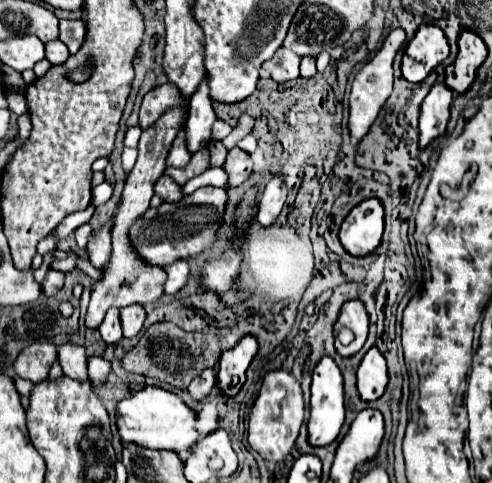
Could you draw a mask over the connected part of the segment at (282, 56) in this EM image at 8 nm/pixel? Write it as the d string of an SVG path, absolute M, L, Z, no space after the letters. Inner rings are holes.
M280 48L280 52L276 52L276 56L264 64L264 70L278 84L290 82L300 76L300 58L294 52Z

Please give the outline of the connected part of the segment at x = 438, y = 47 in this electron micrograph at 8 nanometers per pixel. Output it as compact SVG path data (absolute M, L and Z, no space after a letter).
M420 26L403 56L401 71L408 82L422 82L450 54L448 40L438 26Z

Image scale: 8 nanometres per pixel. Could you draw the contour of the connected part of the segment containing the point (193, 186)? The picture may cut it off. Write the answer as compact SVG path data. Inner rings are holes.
M213 167L207 169L205 172L189 180L183 187L182 192L184 196L192 194L196 189L203 186L214 186L225 188L228 177L222 167Z

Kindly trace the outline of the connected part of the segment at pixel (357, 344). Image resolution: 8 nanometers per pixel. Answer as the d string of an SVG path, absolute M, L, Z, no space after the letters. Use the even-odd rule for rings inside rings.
M360 300L346 302L342 306L338 322L336 322L336 350L338 350L338 354L344 358L354 356L364 346L366 336L368 336L368 312L366 312L364 304ZM342 328L346 328L354 334L354 340L348 346L340 344L340 340L338 340L338 334Z

